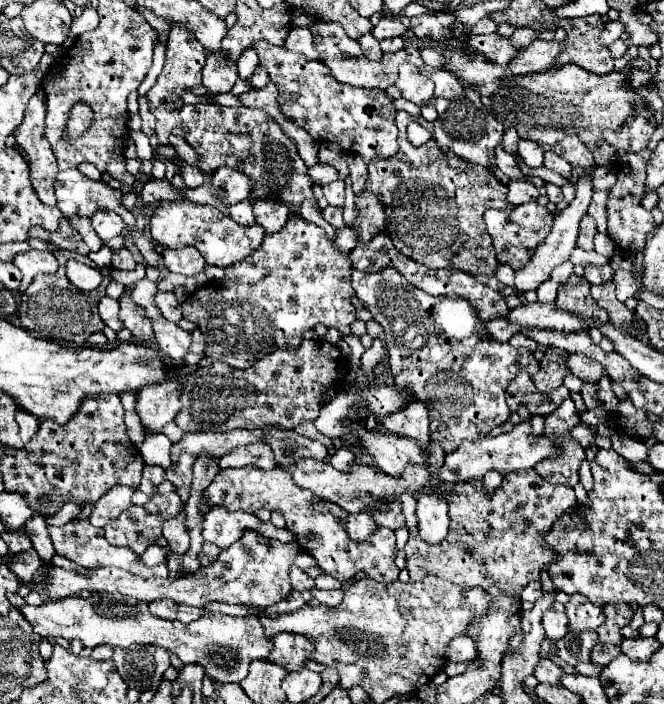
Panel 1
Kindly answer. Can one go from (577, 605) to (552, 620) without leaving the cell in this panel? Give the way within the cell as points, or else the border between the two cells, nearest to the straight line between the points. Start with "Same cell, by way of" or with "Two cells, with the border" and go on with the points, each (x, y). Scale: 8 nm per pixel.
Two cells, with the border (565, 604), (566, 614), (569, 620), (569, 624), (567, 625), (567, 627), (570, 629), (570, 632)

